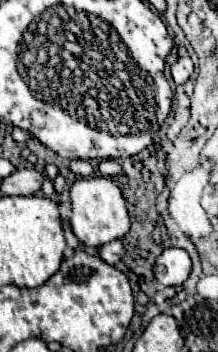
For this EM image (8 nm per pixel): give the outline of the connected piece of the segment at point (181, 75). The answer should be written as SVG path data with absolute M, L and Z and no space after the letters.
M179 57L173 65L171 65L171 77L173 81L179 85L179 83L185 83L189 79L189 75L193 73L193 61L191 57Z

